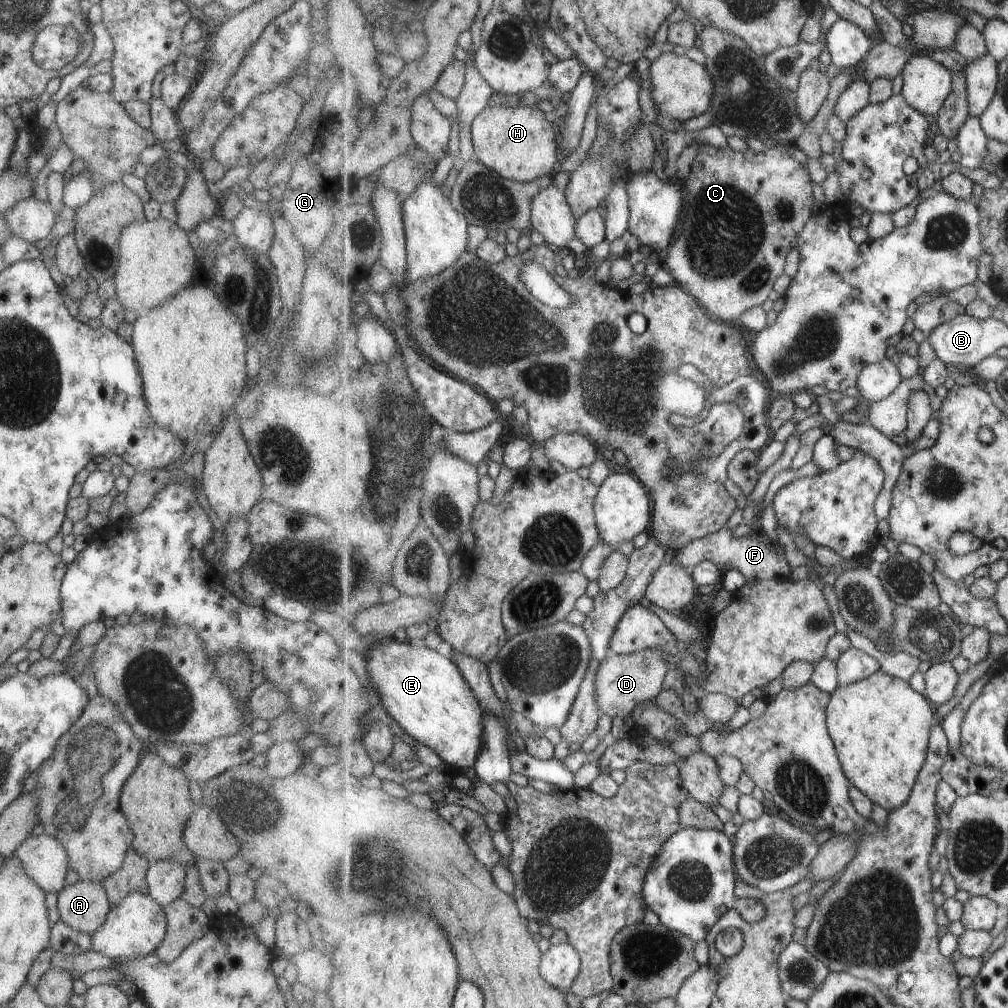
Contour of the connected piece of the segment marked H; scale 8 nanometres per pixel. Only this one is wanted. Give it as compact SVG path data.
M487 106L472 121L471 139L474 157L497 171L503 178L515 182L531 182L553 175L559 169L557 132L551 123L552 115L536 106Z

